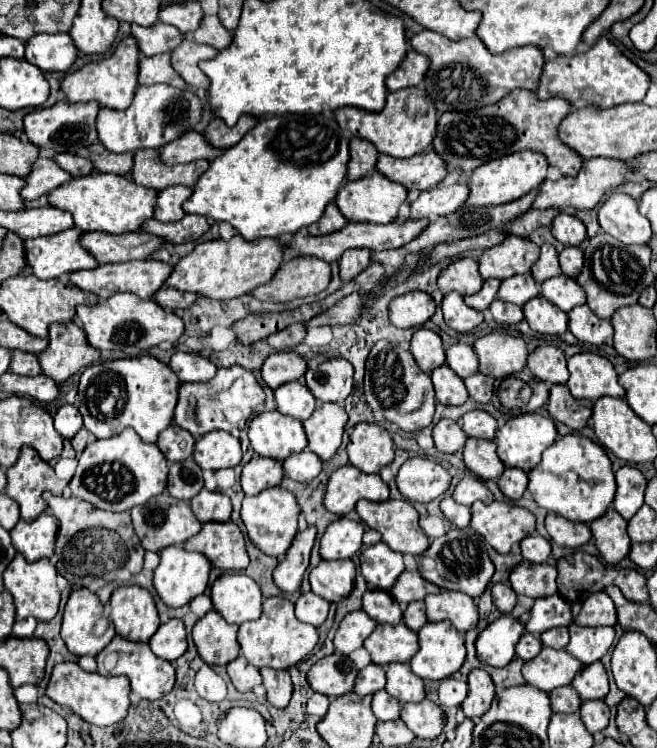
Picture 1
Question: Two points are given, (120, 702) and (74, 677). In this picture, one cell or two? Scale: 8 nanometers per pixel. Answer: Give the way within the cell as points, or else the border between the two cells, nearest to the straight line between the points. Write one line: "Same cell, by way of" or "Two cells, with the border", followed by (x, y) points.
Same cell, by way of (120, 701), (103, 687)

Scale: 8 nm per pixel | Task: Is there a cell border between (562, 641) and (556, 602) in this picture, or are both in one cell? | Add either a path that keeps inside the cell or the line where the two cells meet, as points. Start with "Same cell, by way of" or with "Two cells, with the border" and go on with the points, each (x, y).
Two cells, with the border (540, 637), (541, 634), (544, 633), (544, 631), (549, 631), (553, 628), (568, 628)

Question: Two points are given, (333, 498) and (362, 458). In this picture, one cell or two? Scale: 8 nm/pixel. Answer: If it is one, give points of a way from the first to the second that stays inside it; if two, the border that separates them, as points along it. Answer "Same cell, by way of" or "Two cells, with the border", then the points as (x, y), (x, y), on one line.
Two cells, with the border (350, 464), (352, 464), (354, 467), (357, 467), (360, 471), (363, 471), (364, 473), (378, 474)

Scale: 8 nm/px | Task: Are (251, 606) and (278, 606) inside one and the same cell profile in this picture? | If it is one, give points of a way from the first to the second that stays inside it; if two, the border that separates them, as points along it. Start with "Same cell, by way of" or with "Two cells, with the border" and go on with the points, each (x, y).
Two cells, with the border (239, 626), (242, 623), (245, 623), (246, 621), (253, 621), (260, 618), (260, 615), (262, 614), (263, 598)

